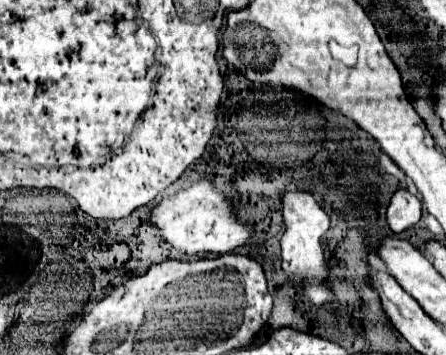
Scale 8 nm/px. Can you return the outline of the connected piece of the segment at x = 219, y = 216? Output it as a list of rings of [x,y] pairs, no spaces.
[[[201,180],[193,184],[187,190],[177,192],[175,196],[163,198],[153,210],[149,218],[157,228],[161,228],[161,234],[165,240],[169,240],[175,248],[183,250],[185,254],[199,254],[199,252],[215,252],[215,254],[227,254],[239,246],[243,246],[251,234],[249,228],[237,222],[237,218],[231,212],[231,204],[227,196],[219,190],[215,190],[207,180]]]

